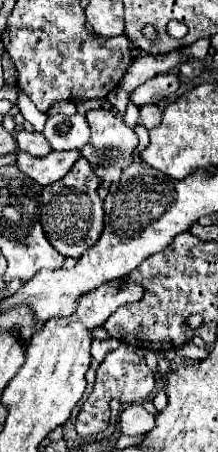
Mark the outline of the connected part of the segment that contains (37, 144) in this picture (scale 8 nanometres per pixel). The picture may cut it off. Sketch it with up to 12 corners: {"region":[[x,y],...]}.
{"region":[[18,132],[18,150],[46,156],[52,150],[40,132]]}

